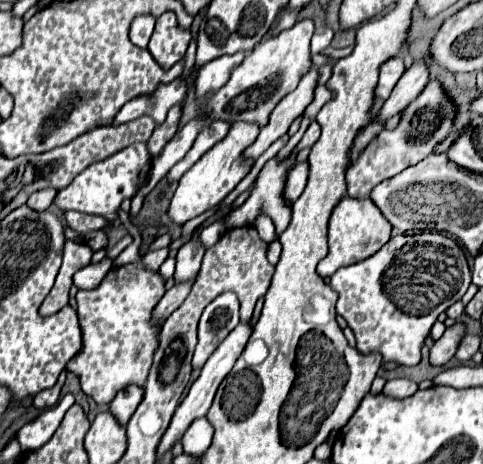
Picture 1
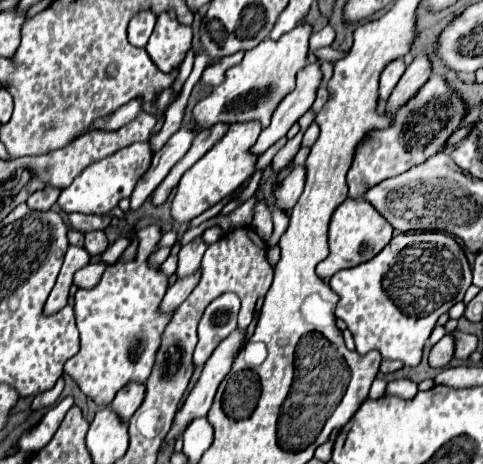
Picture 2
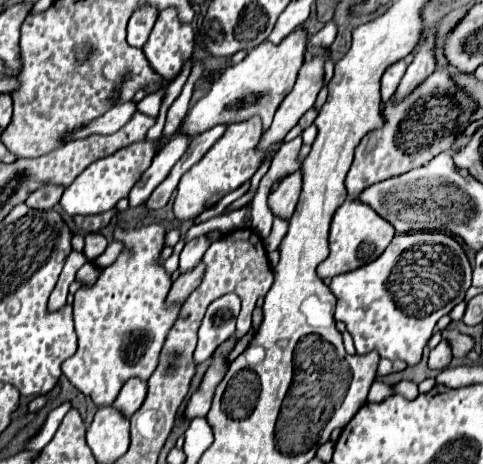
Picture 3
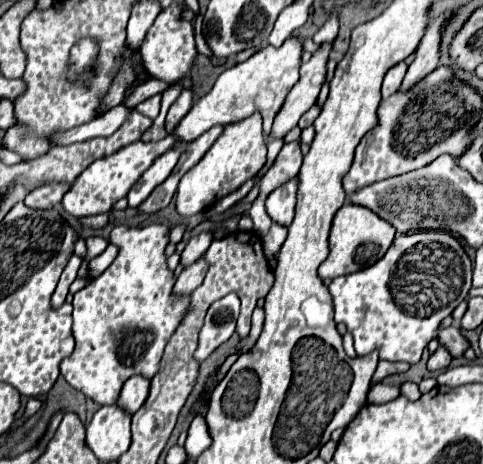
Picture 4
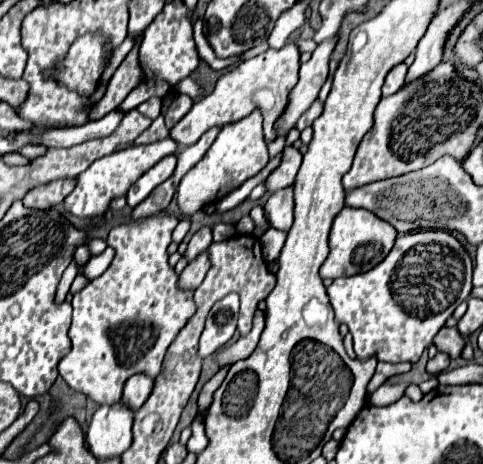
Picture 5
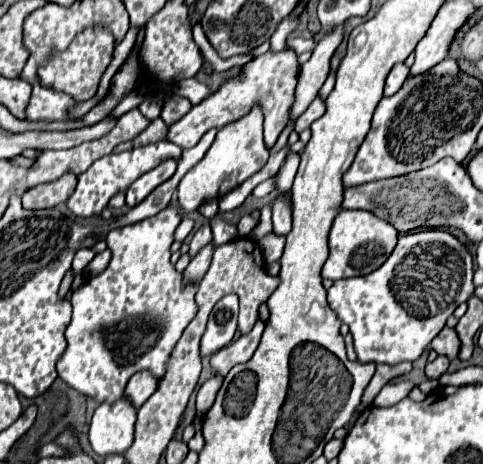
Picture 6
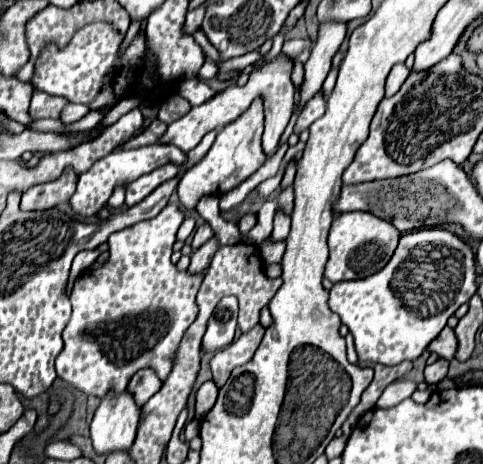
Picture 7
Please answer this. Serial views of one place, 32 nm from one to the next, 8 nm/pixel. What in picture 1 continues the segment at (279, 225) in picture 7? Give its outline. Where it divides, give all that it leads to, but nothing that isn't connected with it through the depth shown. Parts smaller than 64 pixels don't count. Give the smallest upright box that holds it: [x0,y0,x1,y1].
[284,162,308,204]

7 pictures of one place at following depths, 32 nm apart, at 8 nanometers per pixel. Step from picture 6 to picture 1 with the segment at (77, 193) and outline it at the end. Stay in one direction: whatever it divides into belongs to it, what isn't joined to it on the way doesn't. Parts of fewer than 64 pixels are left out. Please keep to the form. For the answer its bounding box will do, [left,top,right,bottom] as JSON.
[56,142,152,220]

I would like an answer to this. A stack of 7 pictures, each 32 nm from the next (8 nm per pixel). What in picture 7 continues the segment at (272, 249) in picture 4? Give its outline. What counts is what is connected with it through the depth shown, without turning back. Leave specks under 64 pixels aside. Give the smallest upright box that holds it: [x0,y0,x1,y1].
[260,240,284,264]

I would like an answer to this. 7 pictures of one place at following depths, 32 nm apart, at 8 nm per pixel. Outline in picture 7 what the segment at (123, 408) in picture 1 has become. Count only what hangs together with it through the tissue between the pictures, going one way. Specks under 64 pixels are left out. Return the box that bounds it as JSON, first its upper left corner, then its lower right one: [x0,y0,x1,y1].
[128,368,162,404]

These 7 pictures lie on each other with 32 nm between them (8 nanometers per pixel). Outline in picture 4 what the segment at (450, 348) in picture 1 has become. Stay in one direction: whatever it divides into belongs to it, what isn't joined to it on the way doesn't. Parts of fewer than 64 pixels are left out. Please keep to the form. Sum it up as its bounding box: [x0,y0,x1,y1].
[428,348,452,372]

